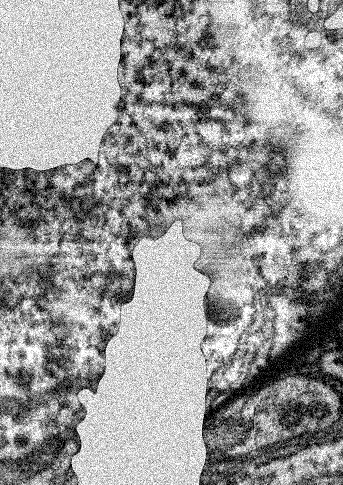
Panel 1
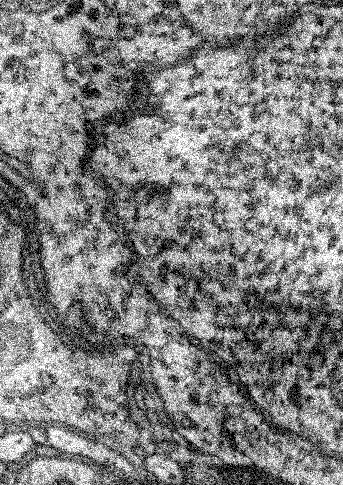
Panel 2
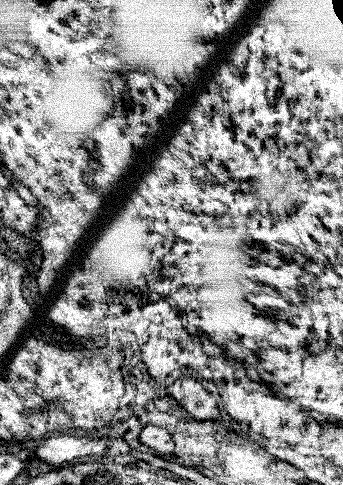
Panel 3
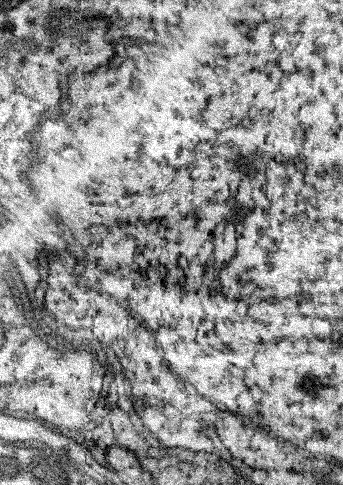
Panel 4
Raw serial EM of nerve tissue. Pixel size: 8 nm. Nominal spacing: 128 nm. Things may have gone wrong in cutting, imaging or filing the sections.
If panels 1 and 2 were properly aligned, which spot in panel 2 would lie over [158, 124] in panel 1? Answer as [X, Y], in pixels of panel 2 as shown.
[246, 187]

